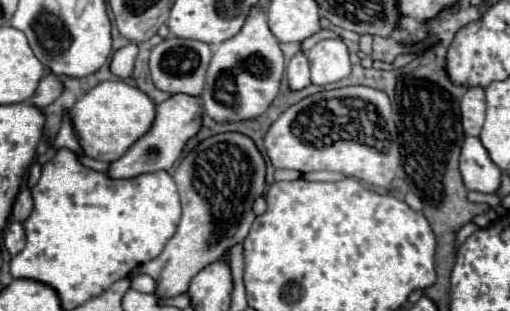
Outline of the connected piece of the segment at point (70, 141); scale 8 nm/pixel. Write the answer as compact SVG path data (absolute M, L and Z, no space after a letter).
M63 111L61 129L59 129L59 135L57 135L57 139L55 139L55 147L57 147L57 149L59 149L59 147L67 147L67 149L71 149L71 151L83 155L83 151L79 151L79 143L75 143L75 135L73 135L73 131L71 131L69 111Z

